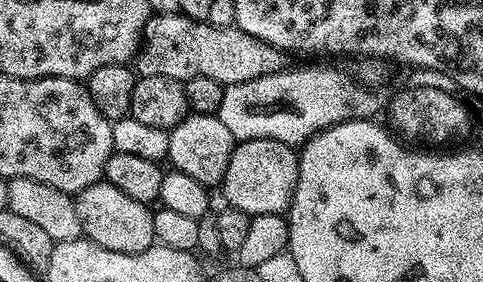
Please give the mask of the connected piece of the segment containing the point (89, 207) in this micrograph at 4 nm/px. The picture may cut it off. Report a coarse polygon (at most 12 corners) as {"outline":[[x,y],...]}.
{"outline":[[102,179],[75,193],[81,233],[118,254],[156,243],[153,209]]}

